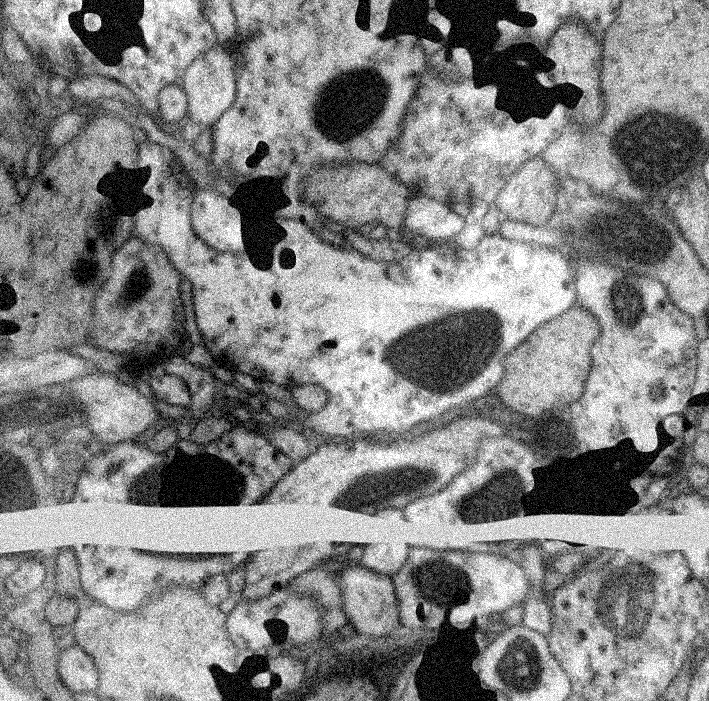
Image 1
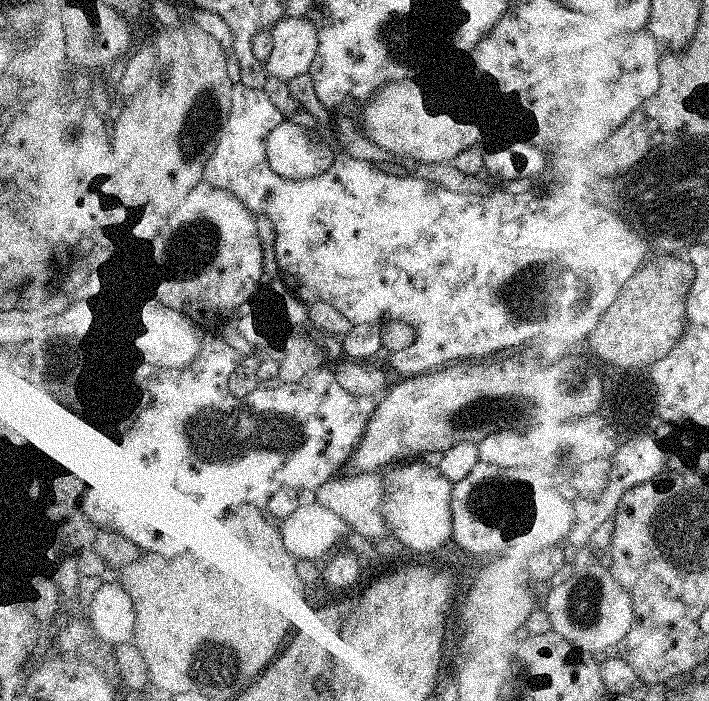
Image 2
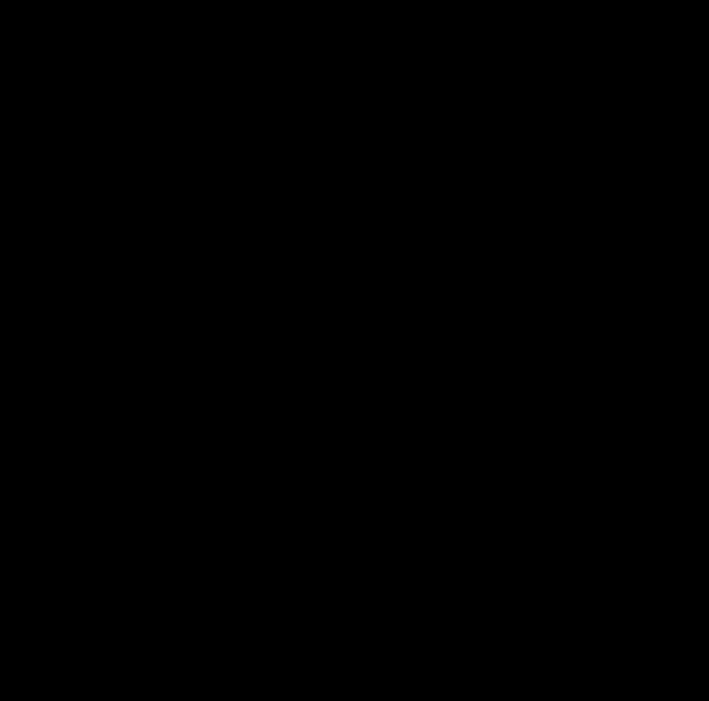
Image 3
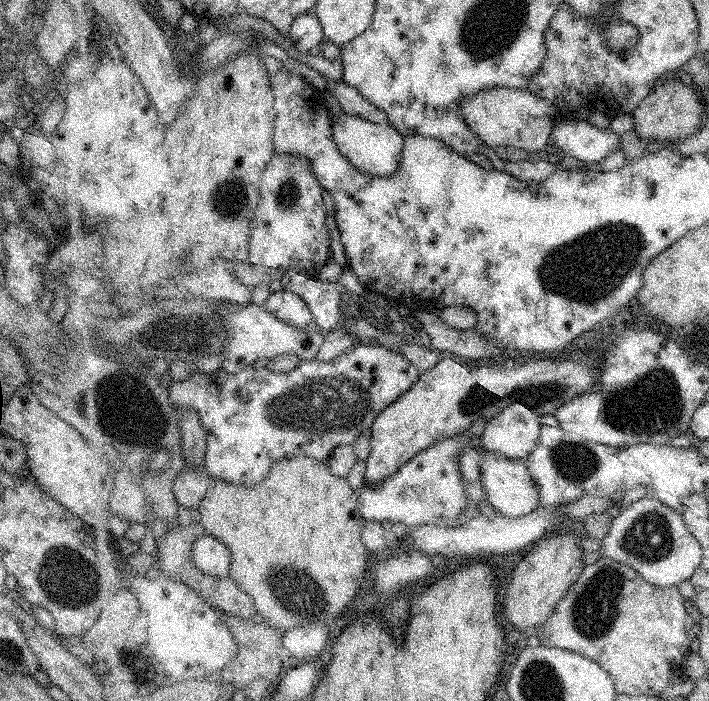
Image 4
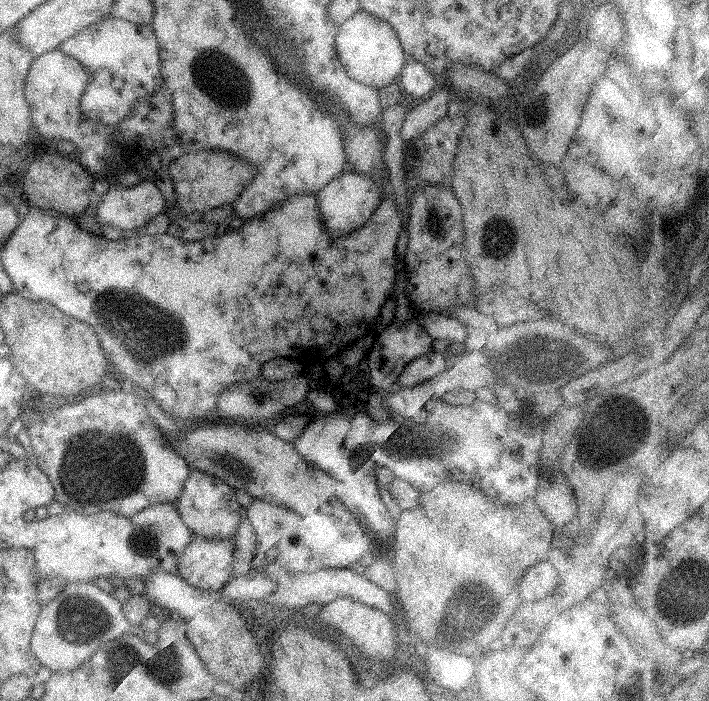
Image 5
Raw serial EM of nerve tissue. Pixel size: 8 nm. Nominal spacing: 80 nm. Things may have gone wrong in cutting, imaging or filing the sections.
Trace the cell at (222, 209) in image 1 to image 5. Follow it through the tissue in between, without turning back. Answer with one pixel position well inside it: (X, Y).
(345, 203)

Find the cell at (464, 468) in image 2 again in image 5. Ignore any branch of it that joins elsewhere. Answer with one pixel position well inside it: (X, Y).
(209, 507)

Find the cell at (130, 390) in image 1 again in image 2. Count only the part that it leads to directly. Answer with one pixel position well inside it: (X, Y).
(165, 338)

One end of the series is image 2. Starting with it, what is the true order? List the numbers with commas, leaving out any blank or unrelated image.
2, 1, 4, 5

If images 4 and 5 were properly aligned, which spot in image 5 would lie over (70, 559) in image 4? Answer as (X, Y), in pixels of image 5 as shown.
(684, 575)

